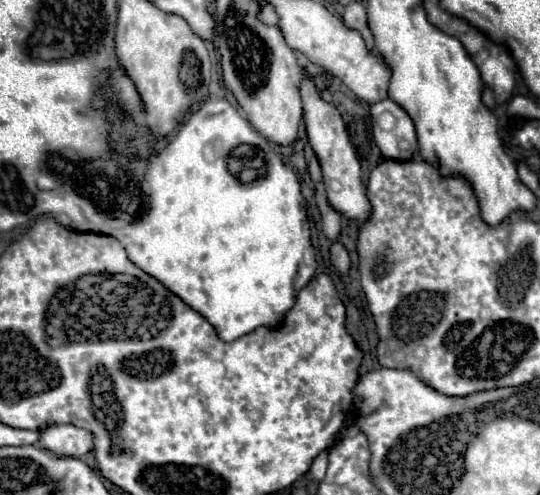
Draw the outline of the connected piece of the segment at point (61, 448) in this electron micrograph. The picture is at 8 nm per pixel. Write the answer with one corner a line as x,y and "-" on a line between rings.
52,425
42,431
38,445
60,457
82,457
94,449
94,435
74,425

